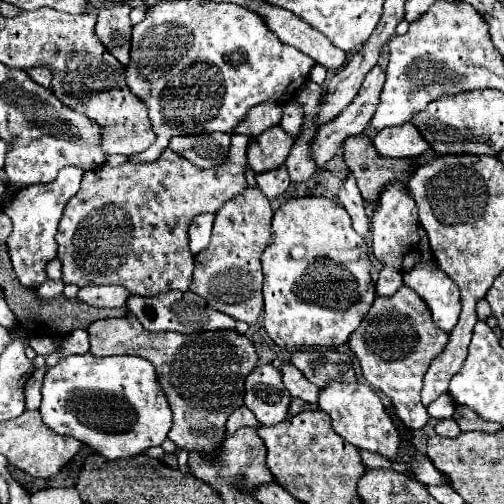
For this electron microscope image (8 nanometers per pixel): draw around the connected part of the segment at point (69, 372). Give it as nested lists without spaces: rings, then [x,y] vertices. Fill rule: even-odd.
[[[90,352],[82,356],[66,356],[56,366],[52,366],[42,384],[42,420],[48,428],[58,434],[72,436],[98,452],[108,460],[132,458],[144,454],[152,446],[160,446],[168,438],[172,426],[172,412],[166,400],[166,394],[160,388],[156,370],[152,362],[140,356],[94,356]]]

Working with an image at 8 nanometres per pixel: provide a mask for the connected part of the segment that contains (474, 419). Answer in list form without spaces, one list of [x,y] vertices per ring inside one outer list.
[[[456,406],[456,412],[452,416],[460,430],[462,432],[470,432],[470,430],[482,430],[482,432],[488,432],[488,434],[494,434],[498,432],[502,426],[500,424],[494,424],[494,422],[486,422],[482,418],[478,418],[478,414],[474,414],[472,410],[468,410],[466,406]]]

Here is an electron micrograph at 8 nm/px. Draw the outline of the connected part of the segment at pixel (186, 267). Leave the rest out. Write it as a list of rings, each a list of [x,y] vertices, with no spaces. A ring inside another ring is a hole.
[[[232,134],[228,158],[210,170],[200,170],[172,150],[164,150],[156,162],[122,166],[100,166],[84,174],[82,188],[64,208],[58,224],[58,258],[62,262],[62,282],[76,286],[116,284],[138,296],[156,296],[168,290],[188,290],[194,274],[194,256],[188,248],[188,228],[198,214],[216,212],[220,206],[246,188],[246,148],[248,136]]]

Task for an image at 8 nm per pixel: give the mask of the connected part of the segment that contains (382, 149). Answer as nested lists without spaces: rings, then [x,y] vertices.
[[[410,122],[390,126],[374,136],[374,148],[384,158],[418,158],[430,146]]]

